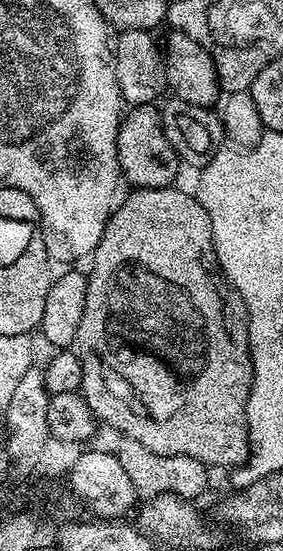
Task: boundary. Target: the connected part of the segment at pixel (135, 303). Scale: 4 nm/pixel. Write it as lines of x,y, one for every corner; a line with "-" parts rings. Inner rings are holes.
179,186
136,188
128,193
123,200
123,205
121,205
121,200
118,207
108,216
103,236
94,250
93,259
90,261
92,262
91,272
86,273
87,297
85,298
85,314
81,318
82,352
87,352
87,356
95,356
95,352
99,352
99,360
111,360
111,364
119,364
123,372
115,372
111,380
107,380
107,376
91,376
91,372
87,372
87,392
82,395
82,399
86,400
96,421
103,423
104,420
109,427
119,428
120,437
141,442
141,446
145,446
145,450
153,450
153,454
188,456
197,458
197,462
206,464
212,469
234,470
246,461
251,451
247,431
247,399
251,393
251,343
247,337
247,307
239,291
231,287
222,271
217,270
213,226
209,222
209,214
205,214
199,199
192,193
190,196
189,193
182,192
-
107,388
119,388
123,396
107,396
-
103,400
119,400
119,404
103,404
-
123,412
130,413
131,420
125,420

